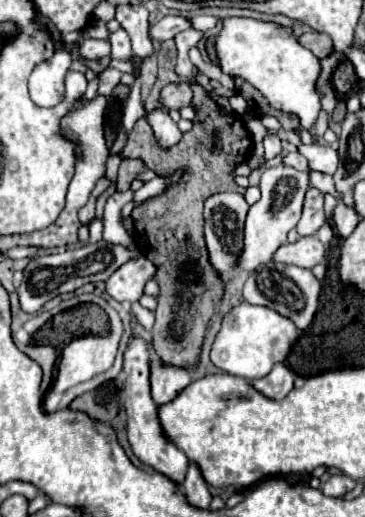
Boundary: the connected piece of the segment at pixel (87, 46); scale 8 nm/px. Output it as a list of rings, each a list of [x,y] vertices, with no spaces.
[[[82,38],[78,44],[78,54],[84,60],[98,60],[102,56],[110,56],[110,44],[108,44],[108,40]]]

